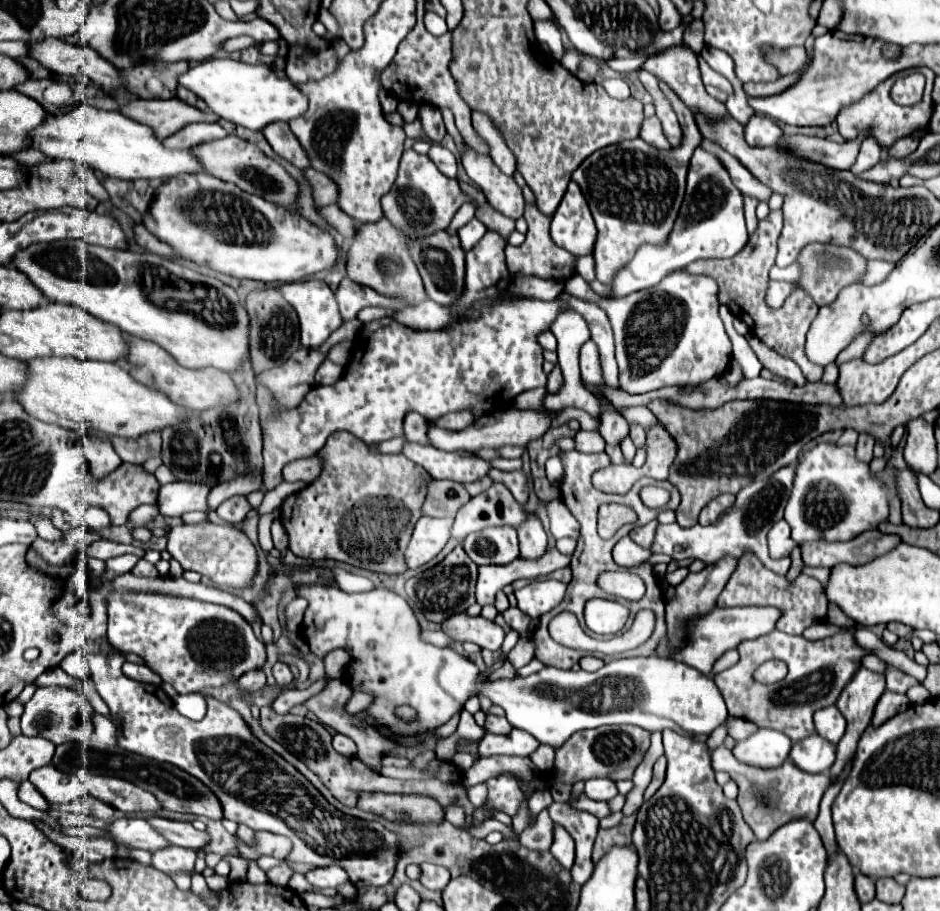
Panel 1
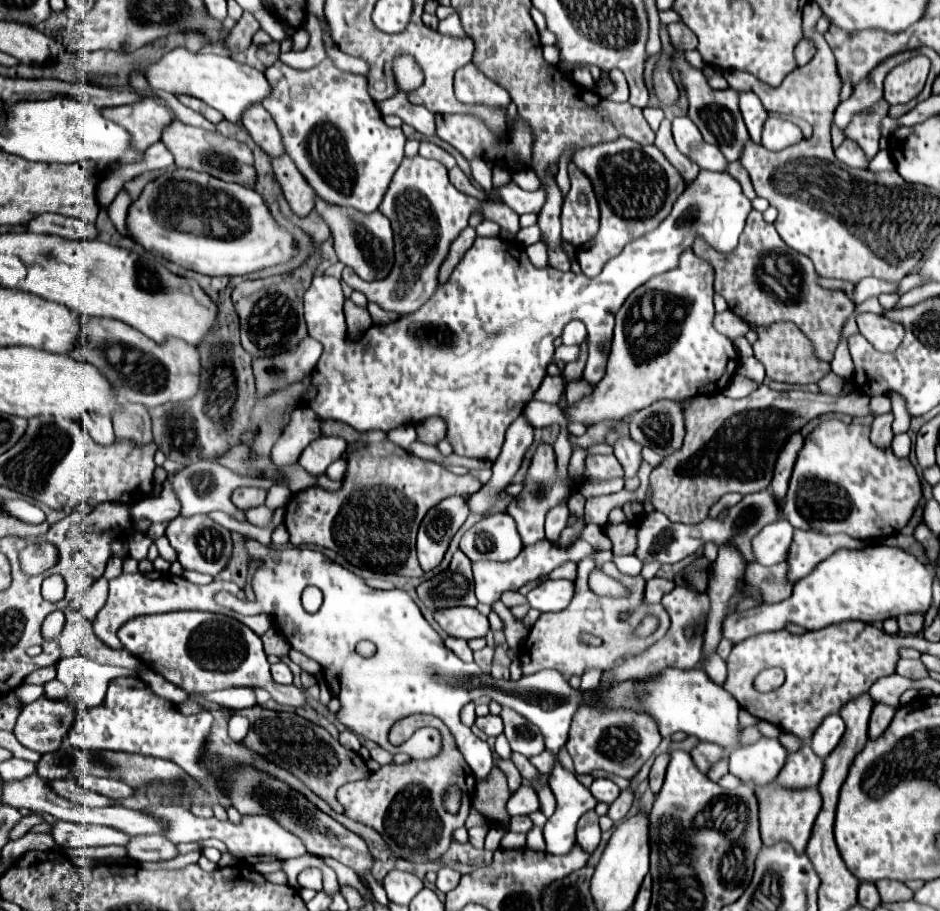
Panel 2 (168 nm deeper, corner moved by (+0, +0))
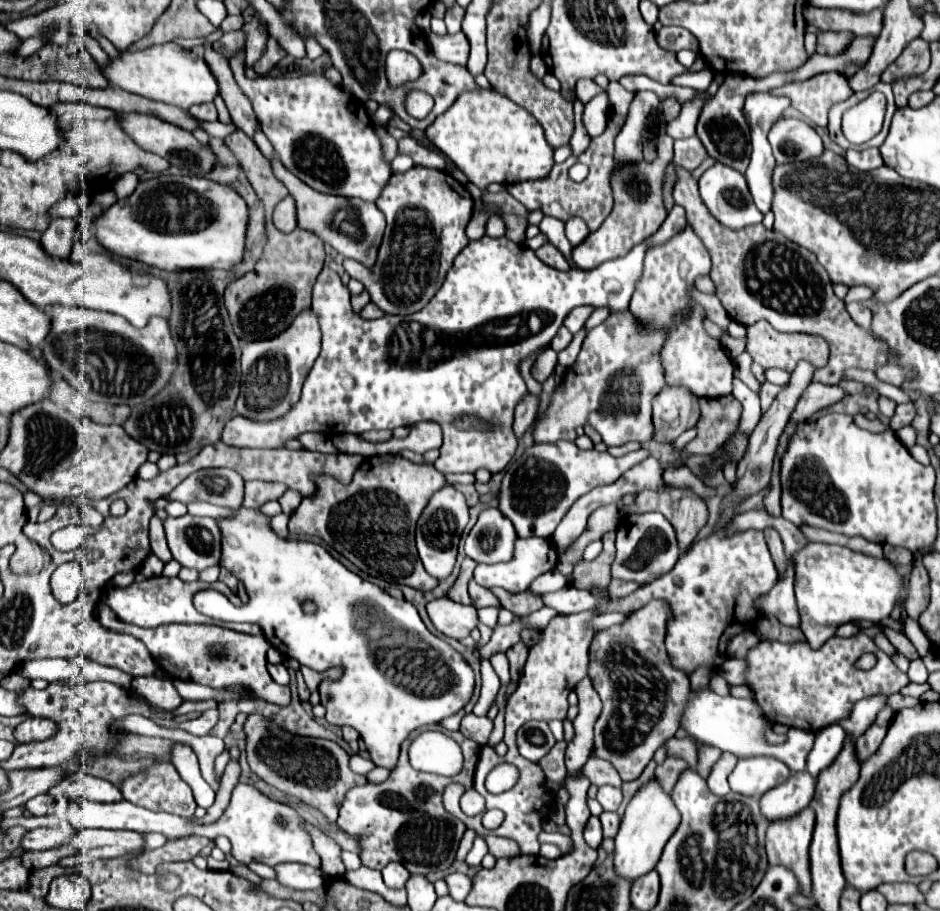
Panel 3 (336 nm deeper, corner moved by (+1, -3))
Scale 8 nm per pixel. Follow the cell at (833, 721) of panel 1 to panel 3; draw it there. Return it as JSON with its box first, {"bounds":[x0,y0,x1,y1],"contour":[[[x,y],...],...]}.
{"bounds":[806,724,846,776],"contour":[[[838,724],[830,725],[828,728],[822,728],[816,734],[814,748],[808,754],[806,770],[812,776],[818,776],[820,770],[824,770],[828,764],[832,764],[832,760],[836,758],[836,754],[842,750],[844,739],[846,739],[846,733]]]}

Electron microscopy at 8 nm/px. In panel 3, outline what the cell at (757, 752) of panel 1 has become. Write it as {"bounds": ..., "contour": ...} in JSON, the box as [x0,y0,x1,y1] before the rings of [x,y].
{"bounds":[728,756,790,798],"contour":[[[772,756],[740,758],[728,776],[732,792],[760,798],[770,788],[782,784],[790,776],[790,768]]]}

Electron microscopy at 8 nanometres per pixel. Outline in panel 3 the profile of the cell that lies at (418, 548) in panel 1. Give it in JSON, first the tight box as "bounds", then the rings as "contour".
{"bounds":[416,486,468,578],"contour":[[[454,486],[442,488],[440,492],[436,492],[436,496],[432,496],[432,500],[424,508],[424,512],[418,520],[418,528],[416,528],[418,554],[430,576],[444,578],[452,572],[454,562],[456,562],[456,552],[458,552],[458,540],[460,540],[460,534],[466,528],[466,524],[468,524],[468,506],[466,506],[464,496]]]}

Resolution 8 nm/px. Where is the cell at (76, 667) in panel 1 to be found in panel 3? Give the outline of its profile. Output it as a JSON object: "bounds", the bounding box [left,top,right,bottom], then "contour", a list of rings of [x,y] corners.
{"bounds":[18,658,74,682],"contour":[[[46,658],[46,660],[30,660],[28,664],[18,668],[18,674],[24,678],[42,678],[46,682],[56,682],[56,680],[66,680],[74,674],[72,662],[62,660],[62,658]]]}

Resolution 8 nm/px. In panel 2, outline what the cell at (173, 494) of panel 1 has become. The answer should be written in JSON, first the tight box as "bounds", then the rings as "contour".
{"bounds":[173,461,249,517],"contour":[[[199,461],[199,463],[187,465],[173,477],[173,487],[181,501],[181,515],[185,515],[185,517],[197,515],[197,513],[211,513],[211,511],[225,511],[233,517],[239,517],[237,507],[231,503],[231,493],[237,487],[243,487],[247,483],[249,483],[249,479],[245,479],[245,477],[233,473],[231,469],[225,469],[223,465],[213,463],[213,461]]]}

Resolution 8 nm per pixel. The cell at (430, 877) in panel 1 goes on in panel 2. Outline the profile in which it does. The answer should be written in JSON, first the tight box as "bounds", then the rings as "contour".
{"bounds":[437,867,461,893],"contour":[[[441,867],[437,871],[437,889],[443,893],[449,893],[451,889],[457,887],[457,881],[461,879],[461,875],[449,867]]]}

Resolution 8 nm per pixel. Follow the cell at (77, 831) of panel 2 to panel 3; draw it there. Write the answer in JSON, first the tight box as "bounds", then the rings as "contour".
{"bounds":[22,824,76,850],"contour":[[[66,824],[58,828],[36,828],[28,830],[26,836],[22,838],[22,848],[24,850],[50,850],[50,848],[60,848],[66,842],[72,840],[76,834],[76,828]]]}

